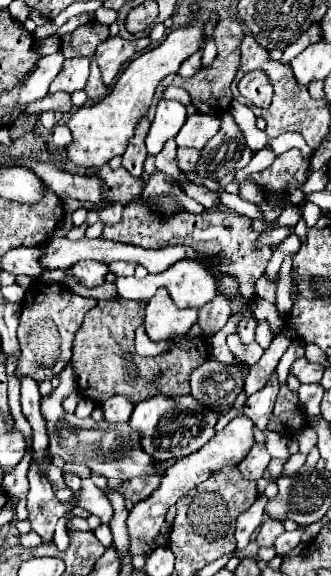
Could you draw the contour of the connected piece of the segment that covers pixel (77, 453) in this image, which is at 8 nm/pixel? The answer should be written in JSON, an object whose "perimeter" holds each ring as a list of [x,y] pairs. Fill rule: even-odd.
{"perimeter":[[[73,363],[63,369],[63,379],[59,387],[53,391],[51,397],[41,399],[41,411],[47,419],[47,431],[49,431],[49,451],[51,455],[59,455],[65,461],[71,463],[85,463],[91,467],[93,473],[109,477],[109,479],[133,479],[133,477],[145,477],[145,475],[165,475],[165,469],[157,465],[157,461],[143,451],[141,447],[141,435],[133,431],[127,423],[109,423],[109,421],[93,421],[93,419],[77,419],[75,415],[69,415],[61,407],[61,399],[65,395],[71,395],[77,391],[75,381],[75,369]],[[81,431],[97,431],[97,441],[81,441]]]}

